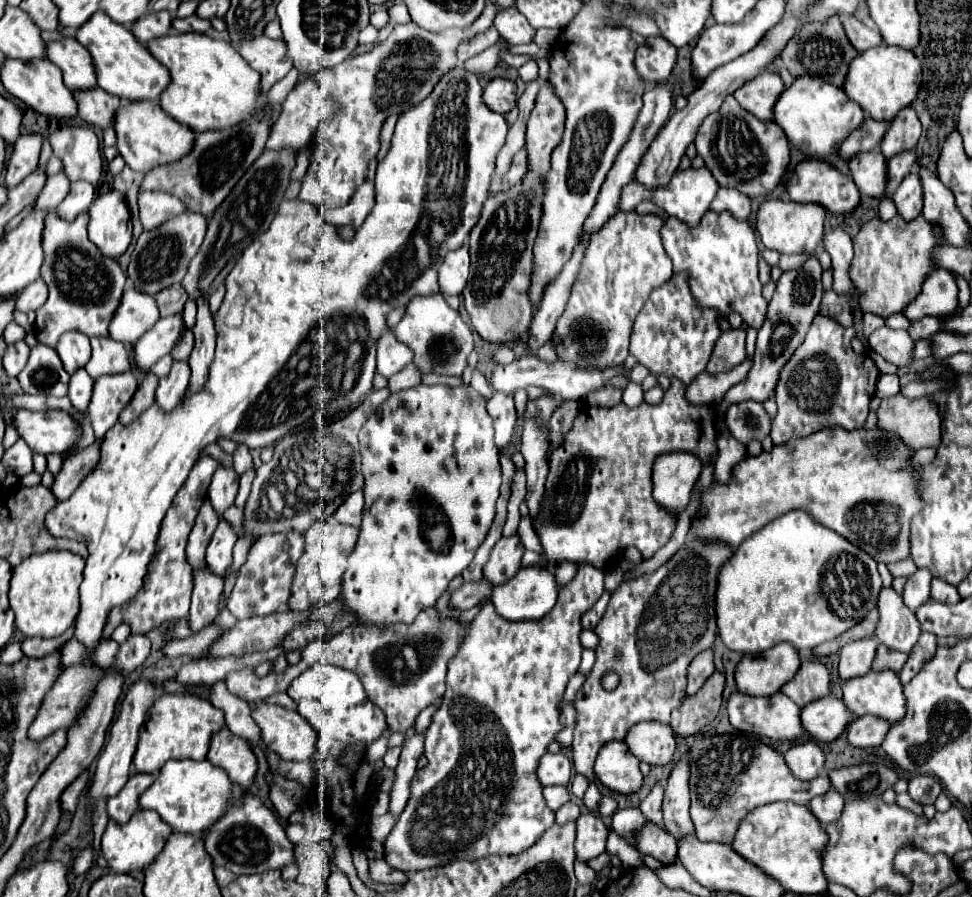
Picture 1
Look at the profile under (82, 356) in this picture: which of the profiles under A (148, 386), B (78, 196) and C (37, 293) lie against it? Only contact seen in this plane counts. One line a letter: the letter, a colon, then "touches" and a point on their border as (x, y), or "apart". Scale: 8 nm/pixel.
A: apart
B: apart
C: apart

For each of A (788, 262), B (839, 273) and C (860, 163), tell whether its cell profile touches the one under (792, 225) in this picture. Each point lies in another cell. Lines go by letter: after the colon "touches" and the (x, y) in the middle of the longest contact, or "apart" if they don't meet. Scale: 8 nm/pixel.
A: touches (794, 253)
B: touches (822, 238)
C: apart

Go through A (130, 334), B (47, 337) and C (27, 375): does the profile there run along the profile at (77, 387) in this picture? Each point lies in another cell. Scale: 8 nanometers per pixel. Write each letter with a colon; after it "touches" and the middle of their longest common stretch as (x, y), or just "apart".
A: apart
B: apart
C: touches (67, 385)

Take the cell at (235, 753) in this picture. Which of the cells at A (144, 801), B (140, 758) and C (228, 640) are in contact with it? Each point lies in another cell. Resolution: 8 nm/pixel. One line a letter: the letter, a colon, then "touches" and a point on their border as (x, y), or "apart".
A: touches (226, 773)
B: touches (211, 739)
C: apart

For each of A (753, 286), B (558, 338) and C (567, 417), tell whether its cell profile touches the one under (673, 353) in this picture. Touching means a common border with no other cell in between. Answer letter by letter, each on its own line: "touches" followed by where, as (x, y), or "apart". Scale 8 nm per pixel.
A: touches (693, 295)
B: touches (641, 309)
C: apart

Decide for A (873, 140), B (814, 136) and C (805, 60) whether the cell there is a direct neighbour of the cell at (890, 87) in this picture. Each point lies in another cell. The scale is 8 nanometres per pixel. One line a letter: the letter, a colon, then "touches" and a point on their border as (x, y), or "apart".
A: touches (878, 120)
B: touches (856, 101)
C: touches (848, 69)

